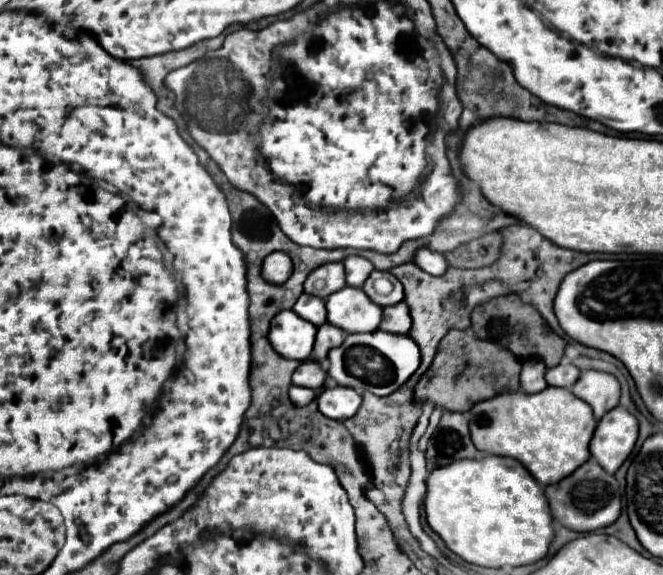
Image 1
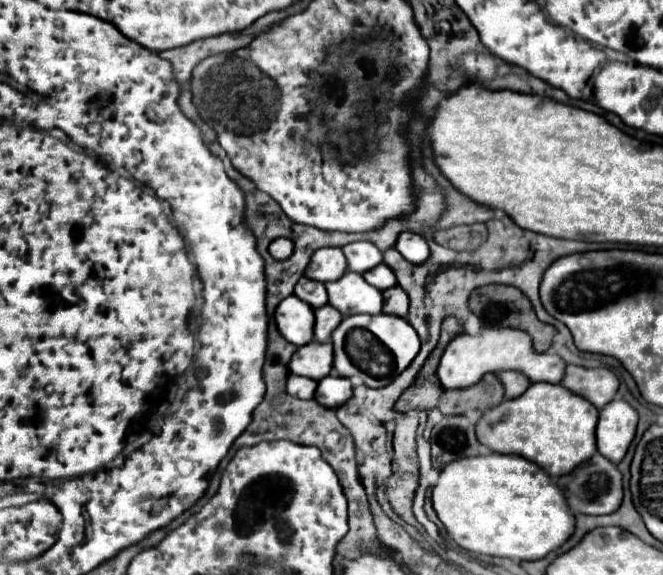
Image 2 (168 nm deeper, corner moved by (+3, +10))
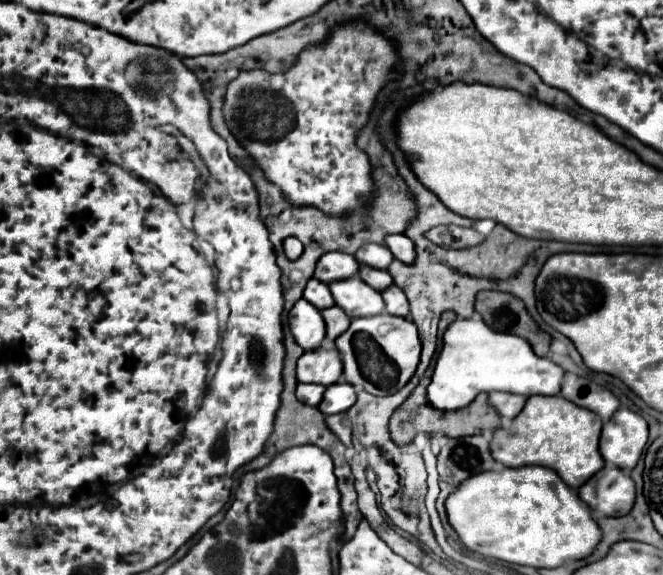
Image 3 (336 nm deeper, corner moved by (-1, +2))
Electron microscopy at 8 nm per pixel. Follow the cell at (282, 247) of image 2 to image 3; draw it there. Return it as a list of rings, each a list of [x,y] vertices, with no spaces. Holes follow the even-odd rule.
[[[287,238],[283,242],[283,250],[285,250],[285,256],[289,260],[297,260],[303,254],[303,244],[297,238]]]

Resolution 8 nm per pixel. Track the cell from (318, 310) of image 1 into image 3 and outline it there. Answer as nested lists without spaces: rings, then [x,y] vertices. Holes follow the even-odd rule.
[[[311,278],[311,280],[307,282],[305,292],[303,292],[303,298],[305,298],[307,302],[311,302],[311,304],[313,304],[315,308],[319,308],[319,310],[325,310],[325,308],[335,306],[335,300],[333,300],[333,296],[331,296],[331,292],[329,292],[329,286],[323,284],[323,282],[319,282],[319,280],[315,280],[315,278]]]

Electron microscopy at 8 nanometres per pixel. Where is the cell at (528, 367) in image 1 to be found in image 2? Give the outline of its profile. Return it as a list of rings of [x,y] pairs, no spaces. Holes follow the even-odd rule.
[[[501,372],[499,374],[499,380],[503,382],[503,388],[505,388],[505,398],[517,398],[519,394],[523,394],[527,388],[529,388],[529,380],[519,374],[519,372]]]

